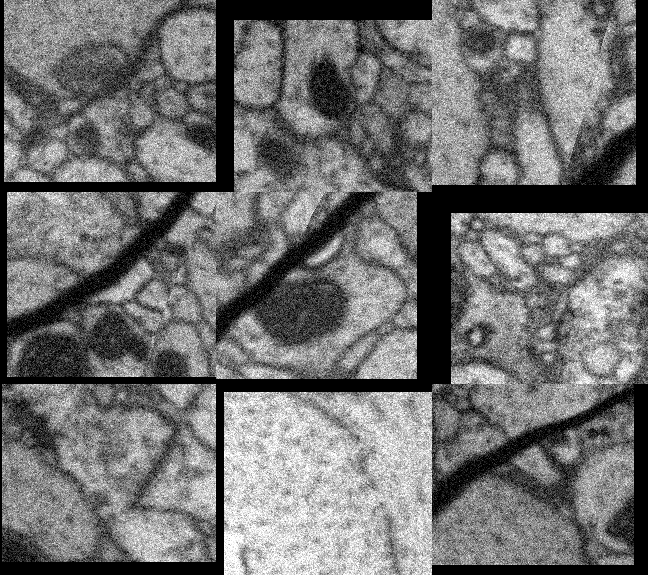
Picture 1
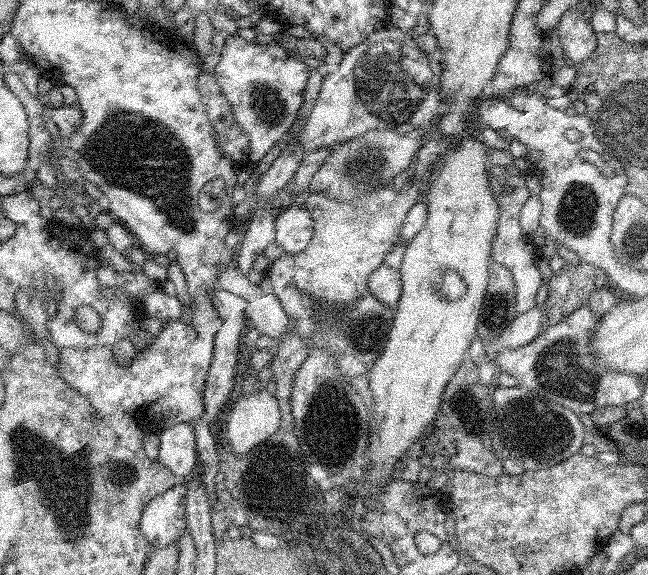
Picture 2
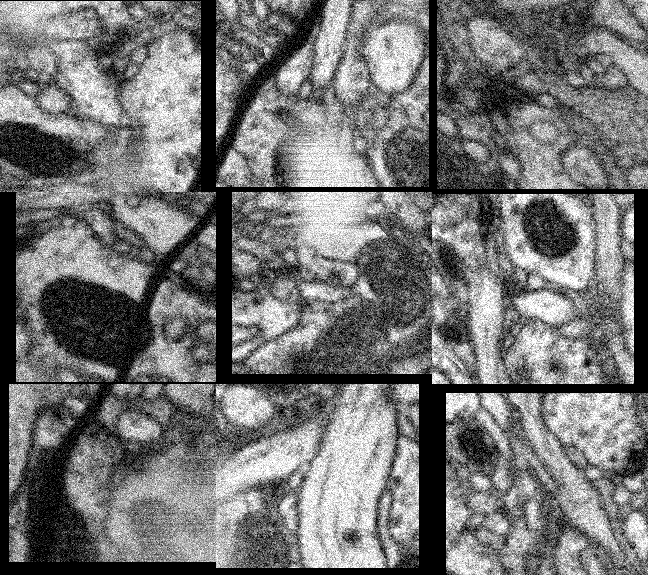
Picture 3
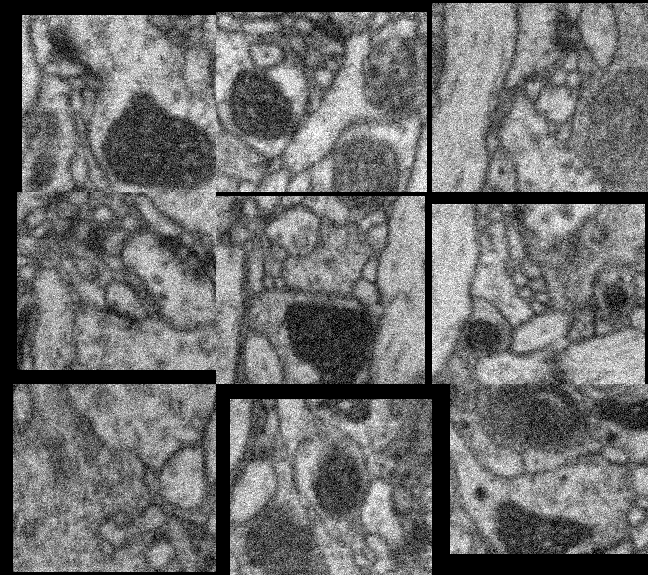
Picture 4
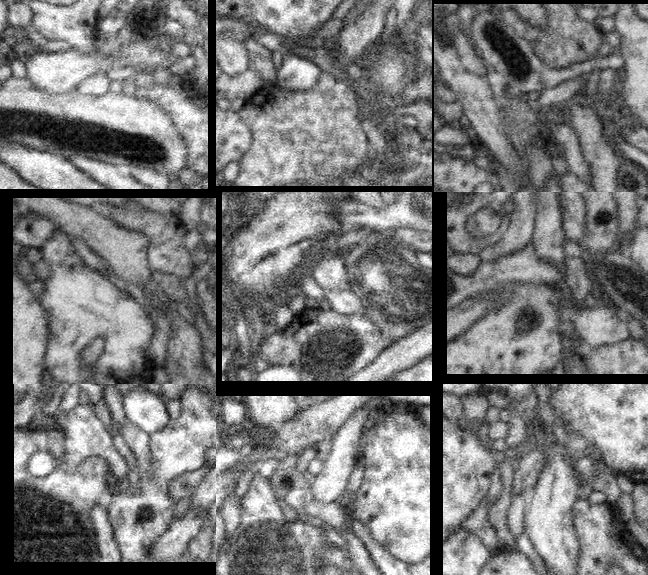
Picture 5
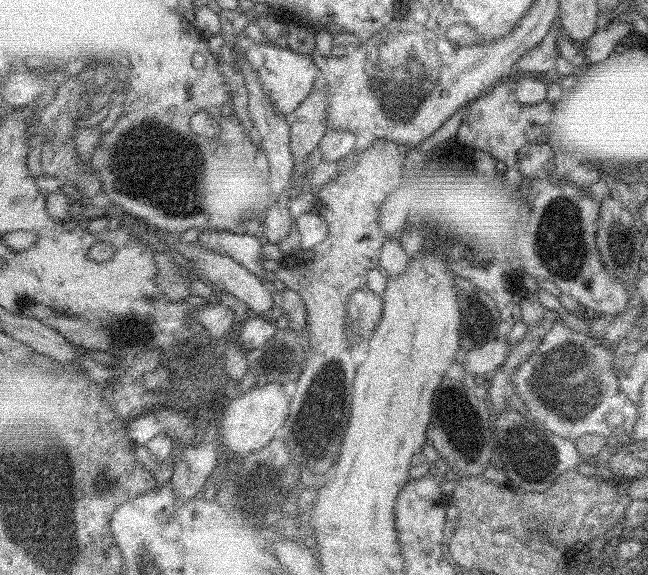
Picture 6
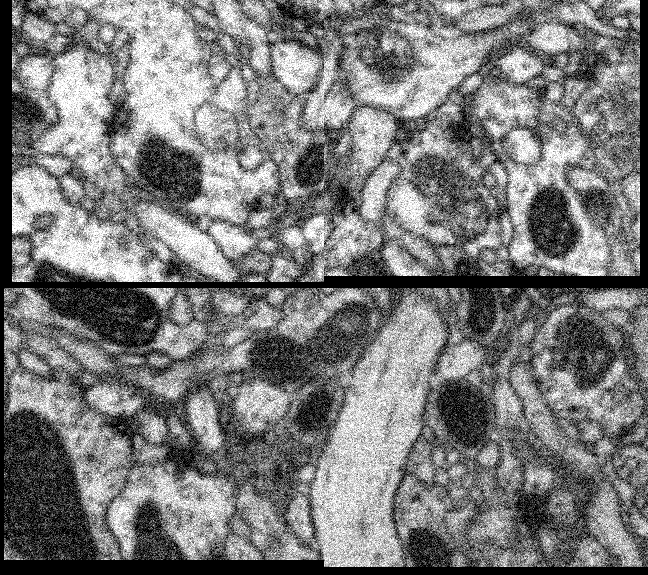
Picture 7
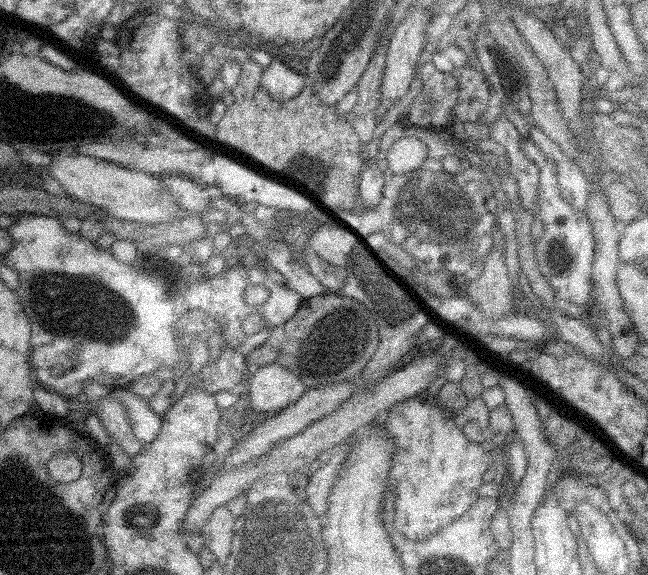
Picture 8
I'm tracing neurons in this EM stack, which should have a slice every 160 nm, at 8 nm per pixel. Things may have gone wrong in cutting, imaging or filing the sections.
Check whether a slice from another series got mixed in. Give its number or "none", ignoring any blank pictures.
1

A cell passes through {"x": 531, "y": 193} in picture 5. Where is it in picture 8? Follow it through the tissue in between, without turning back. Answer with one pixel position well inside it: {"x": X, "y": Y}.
{"x": 492, "y": 294}

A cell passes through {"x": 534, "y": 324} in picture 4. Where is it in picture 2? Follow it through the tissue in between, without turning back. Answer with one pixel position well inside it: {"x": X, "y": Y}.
{"x": 524, "y": 329}

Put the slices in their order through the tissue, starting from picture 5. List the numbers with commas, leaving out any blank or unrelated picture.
5, 8, 3, 7, 6, 2, 4

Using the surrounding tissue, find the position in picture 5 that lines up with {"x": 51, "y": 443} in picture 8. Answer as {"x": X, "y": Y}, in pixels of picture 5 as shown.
{"x": 61, "y": 436}

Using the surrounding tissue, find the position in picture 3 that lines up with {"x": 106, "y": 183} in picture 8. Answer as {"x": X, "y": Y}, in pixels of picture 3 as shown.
{"x": 142, "y": 212}

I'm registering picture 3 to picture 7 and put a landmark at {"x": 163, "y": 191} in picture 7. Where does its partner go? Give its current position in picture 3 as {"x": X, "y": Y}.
{"x": 190, "y": 214}

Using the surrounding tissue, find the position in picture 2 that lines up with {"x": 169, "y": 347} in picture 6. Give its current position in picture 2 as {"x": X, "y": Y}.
{"x": 147, "y": 360}

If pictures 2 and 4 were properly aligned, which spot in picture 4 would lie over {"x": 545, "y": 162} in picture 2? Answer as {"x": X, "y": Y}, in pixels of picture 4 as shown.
{"x": 524, "y": 186}

